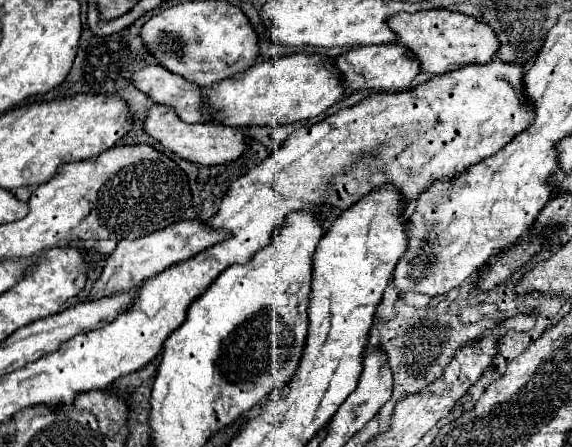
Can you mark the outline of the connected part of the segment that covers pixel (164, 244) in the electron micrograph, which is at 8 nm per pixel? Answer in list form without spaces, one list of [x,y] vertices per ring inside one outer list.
[[[180,221],[180,223],[174,223],[172,227],[160,229],[152,235],[140,237],[136,241],[120,241],[118,247],[106,259],[104,271],[98,277],[98,281],[94,283],[92,291],[86,297],[78,297],[76,301],[92,301],[92,299],[102,299],[102,297],[110,297],[110,295],[128,293],[134,287],[138,287],[144,279],[154,277],[156,273],[198,255],[200,251],[208,249],[212,243],[218,243],[220,239],[226,239],[226,237],[228,235],[224,235],[224,231],[212,231],[210,227],[206,227],[198,221]]]

